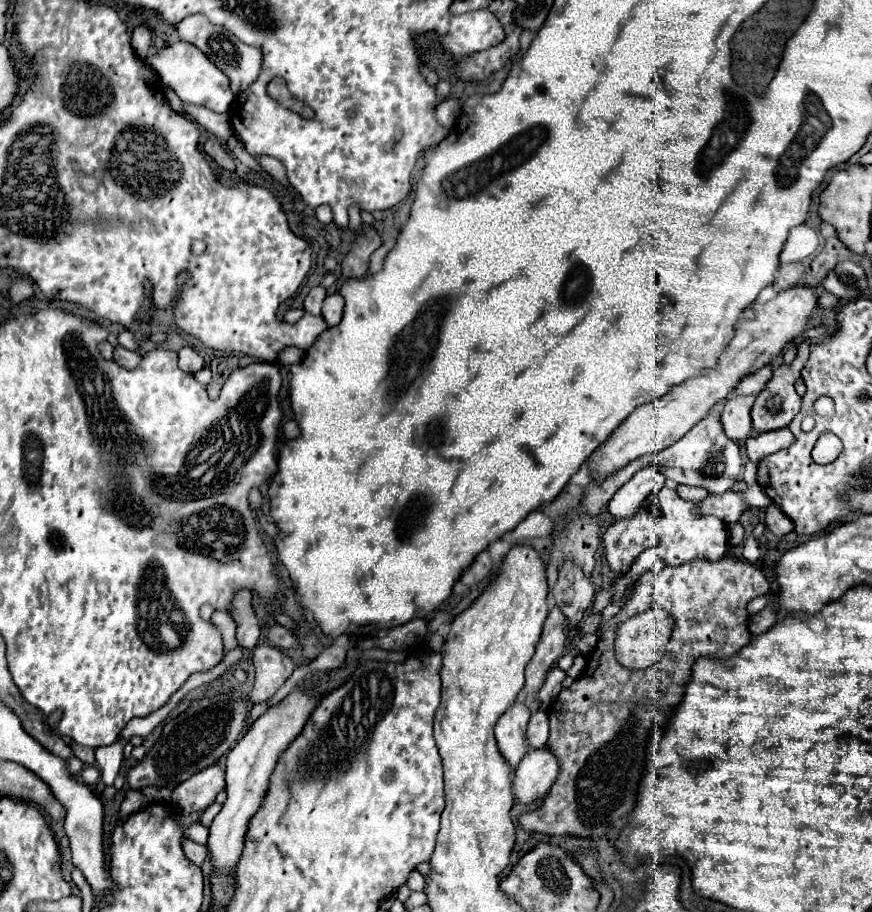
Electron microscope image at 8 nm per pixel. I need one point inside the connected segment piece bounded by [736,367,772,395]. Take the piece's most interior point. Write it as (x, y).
(754, 384)

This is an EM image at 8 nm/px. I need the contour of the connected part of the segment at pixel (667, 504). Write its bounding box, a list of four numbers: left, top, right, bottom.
[604,487,728,575]

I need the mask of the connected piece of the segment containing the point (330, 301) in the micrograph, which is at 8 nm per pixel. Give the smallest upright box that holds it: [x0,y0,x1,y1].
[322,293,344,327]

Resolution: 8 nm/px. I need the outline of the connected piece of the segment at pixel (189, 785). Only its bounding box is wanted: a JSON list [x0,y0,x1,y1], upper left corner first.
[172,765,224,813]

